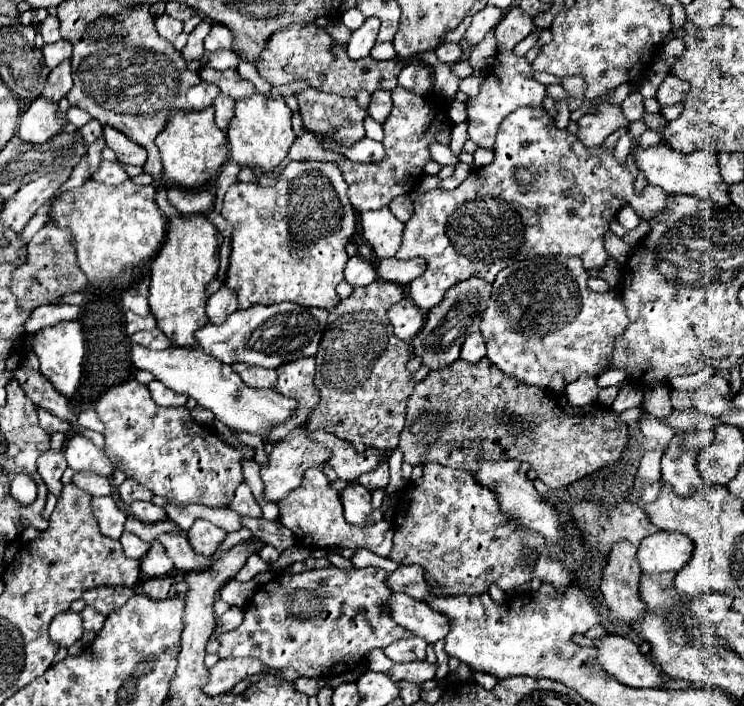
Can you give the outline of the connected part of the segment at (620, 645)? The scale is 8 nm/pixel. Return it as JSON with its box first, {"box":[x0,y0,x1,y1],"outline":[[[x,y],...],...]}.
{"box":[597,635,667,687],"outline":[[[603,635],[597,639],[601,667],[623,685],[631,687],[663,687],[667,677],[661,675],[653,661],[639,647],[619,635]]]}

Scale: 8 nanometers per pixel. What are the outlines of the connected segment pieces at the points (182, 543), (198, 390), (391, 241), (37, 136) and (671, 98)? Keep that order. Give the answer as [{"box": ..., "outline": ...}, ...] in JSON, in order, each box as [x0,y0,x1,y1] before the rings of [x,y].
[{"box":[157,533,213,573],"outline":[[[165,533],[165,535],[159,535],[157,539],[165,545],[169,557],[175,561],[177,571],[191,573],[191,571],[207,571],[207,569],[211,569],[213,555],[205,557],[205,555],[193,551],[189,541],[185,541],[185,535],[169,535],[169,533]]]},{"box":[129,343,297,441],"outline":[[[133,343],[129,347],[135,369],[149,371],[165,387],[193,397],[201,407],[209,409],[233,431],[259,435],[263,441],[269,441],[273,425],[283,425],[289,417],[297,413],[297,399],[289,399],[273,389],[249,389],[245,383],[241,383],[241,377],[229,365],[213,359],[201,349],[193,351],[185,347],[169,347],[163,351],[153,351]]]},{"box":[359,207,405,259],"outline":[[[381,207],[377,211],[361,211],[359,223],[363,239],[373,247],[379,259],[393,257],[397,253],[405,225],[389,211],[389,207]]]},{"box":[17,97,65,143],"outline":[[[37,97],[21,115],[21,129],[17,131],[17,137],[27,143],[45,143],[47,139],[51,139],[65,125],[57,123],[55,111],[55,103],[45,103],[45,99]]]},{"box":[655,75,689,105],"outline":[[[667,75],[665,81],[659,85],[655,99],[659,105],[677,105],[685,99],[687,91],[689,91],[689,83],[677,79],[675,75]]]}]

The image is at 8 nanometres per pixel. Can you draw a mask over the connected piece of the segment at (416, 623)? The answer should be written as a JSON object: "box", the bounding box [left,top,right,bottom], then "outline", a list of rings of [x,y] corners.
{"box":[387,593,449,643],"outline":[[[391,593],[387,599],[387,609],[401,627],[427,639],[427,643],[435,643],[443,639],[449,631],[449,619],[445,615],[437,615],[423,601],[417,601],[405,593]]]}

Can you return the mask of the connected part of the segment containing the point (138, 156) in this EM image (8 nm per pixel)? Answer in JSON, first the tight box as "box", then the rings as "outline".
{"box":[103,127,147,165],"outline":[[[103,127],[103,137],[105,143],[115,151],[117,159],[129,165],[143,165],[147,159],[147,151],[143,147],[137,147],[137,143],[133,143],[127,135],[123,135],[121,131],[113,129],[113,127]]]}

